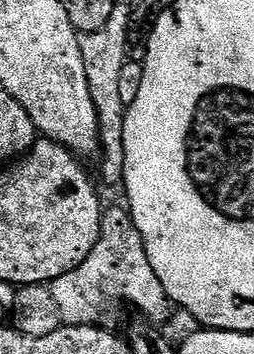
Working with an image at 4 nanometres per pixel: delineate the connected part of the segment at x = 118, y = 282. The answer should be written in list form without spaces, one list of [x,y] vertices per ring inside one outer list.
[[[114,206],[102,216],[102,234],[91,255],[74,271],[51,283],[53,298],[63,325],[101,326],[115,331],[126,304],[140,310],[151,323],[163,324],[170,316],[172,303],[148,258],[142,239],[129,209]]]

